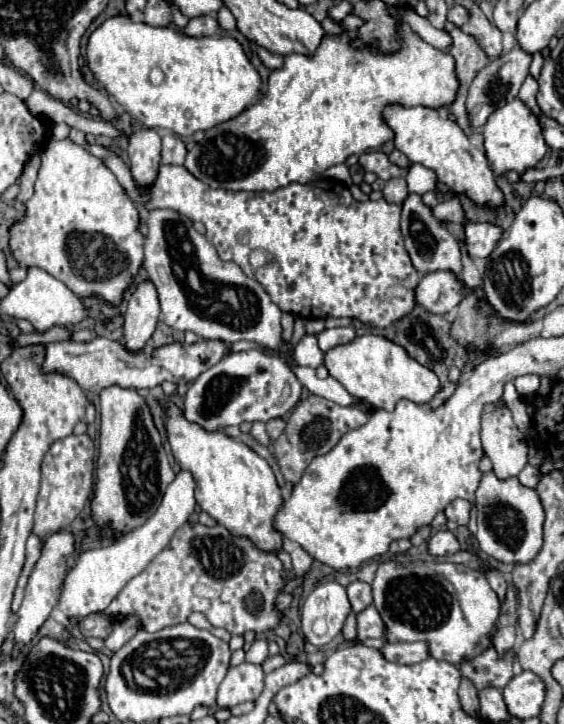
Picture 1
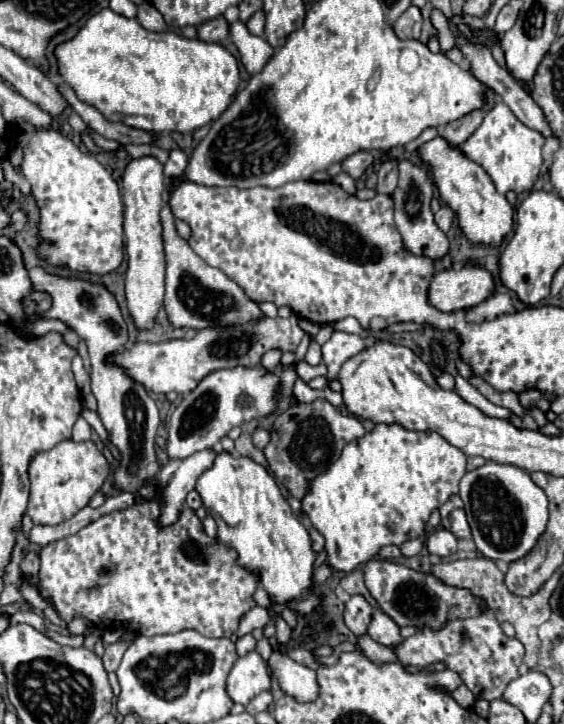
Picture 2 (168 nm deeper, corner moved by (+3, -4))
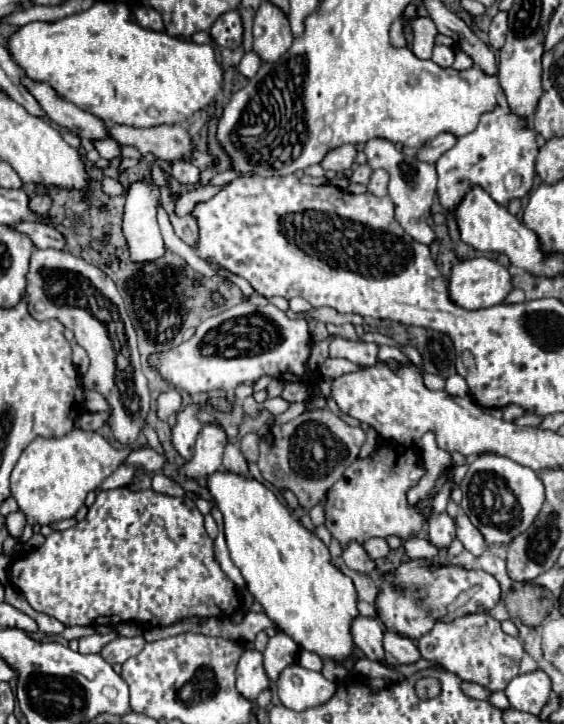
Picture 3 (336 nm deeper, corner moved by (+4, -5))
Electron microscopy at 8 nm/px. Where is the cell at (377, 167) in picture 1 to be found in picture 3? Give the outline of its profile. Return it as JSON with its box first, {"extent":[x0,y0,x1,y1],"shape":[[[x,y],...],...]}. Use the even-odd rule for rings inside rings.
{"extent":[321,144,357,174],"shape":[[[353,144],[337,146],[337,148],[333,148],[333,150],[329,150],[325,154],[325,158],[321,160],[321,166],[325,170],[335,170],[337,174],[341,174],[341,172],[345,172],[345,170],[349,170],[353,166],[355,154],[357,154],[357,150],[355,150]]]}

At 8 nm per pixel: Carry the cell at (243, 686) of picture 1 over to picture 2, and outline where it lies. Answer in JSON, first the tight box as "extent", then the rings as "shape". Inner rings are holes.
{"extent":[226,651,270,701],"shape":[[[256,651],[248,653],[246,657],[240,657],[234,663],[226,685],[230,685],[226,691],[232,701],[250,701],[262,691],[262,685],[270,685],[266,661]]]}

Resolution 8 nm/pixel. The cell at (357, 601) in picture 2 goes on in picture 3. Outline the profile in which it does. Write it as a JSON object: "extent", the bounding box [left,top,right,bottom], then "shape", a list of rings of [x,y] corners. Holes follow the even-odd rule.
{"extent":[351,616,385,662],"shape":[[[359,616],[353,620],[351,634],[355,640],[355,646],[369,658],[377,662],[385,662],[385,650],[383,650],[383,628],[375,618]]]}

